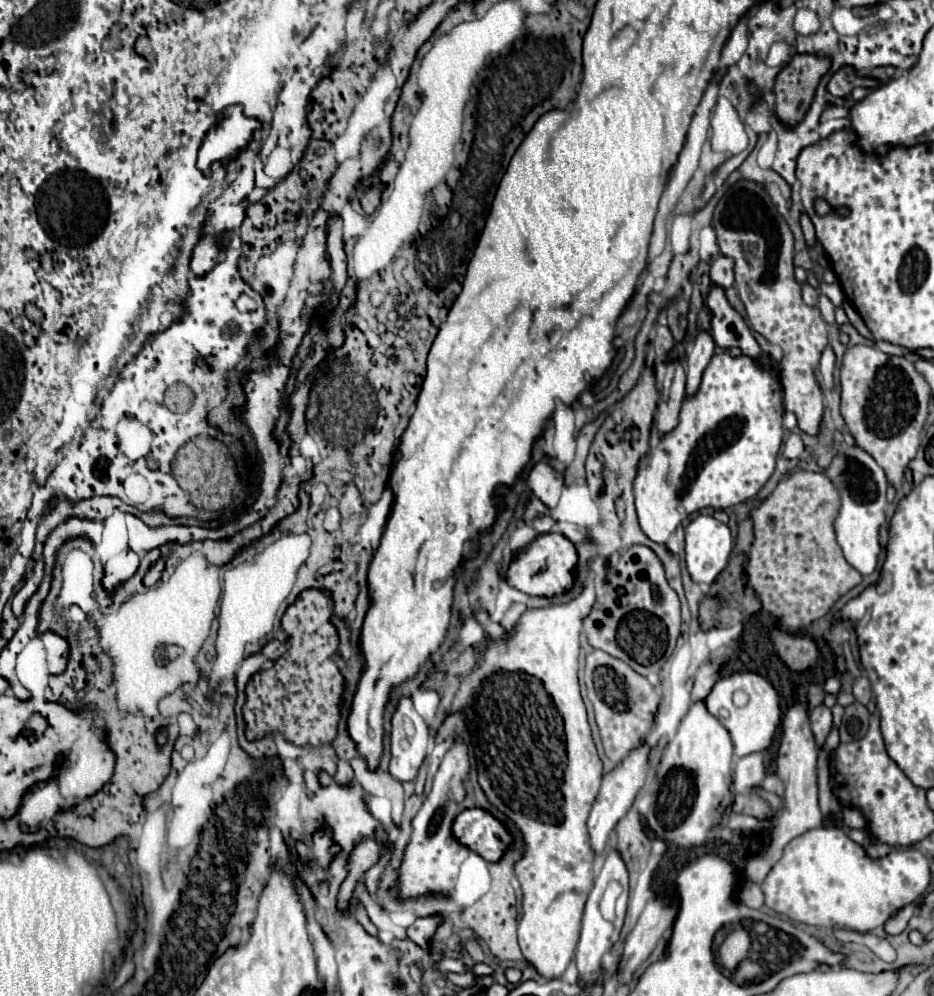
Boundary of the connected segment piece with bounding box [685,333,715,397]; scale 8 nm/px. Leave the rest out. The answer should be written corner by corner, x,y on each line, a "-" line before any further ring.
699,333
695,339
695,345
691,349
691,353
685,359
685,369
687,369
687,387
685,387
685,395
693,397
701,385
701,377
705,367
709,365
711,357
715,353
715,343
711,339
709,333

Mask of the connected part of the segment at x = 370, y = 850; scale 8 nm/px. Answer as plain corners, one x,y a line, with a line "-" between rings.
363,841
363,843
359,843
355,847
355,851
353,851
353,855
349,859
349,865
347,865
349,867
349,875
347,875
347,879
343,881
343,885
339,889
339,897
337,897
339,909
347,907
347,903
351,899
351,895
353,895
353,889
355,889
359,877
369,867
373,867
381,859
381,855
383,855
383,851
381,851
381,847
375,841

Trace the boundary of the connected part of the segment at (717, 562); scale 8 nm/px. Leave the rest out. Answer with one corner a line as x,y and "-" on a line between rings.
697,515
685,529
685,561
693,581
713,583
727,567
733,537
725,523
711,515

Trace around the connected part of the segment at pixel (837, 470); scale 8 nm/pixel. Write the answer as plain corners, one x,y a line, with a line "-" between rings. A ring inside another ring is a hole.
845,443
839,447
839,455
831,461
831,465
825,471
827,477
839,487
841,491
841,509
835,519
835,531
837,541
843,549
843,555
851,567
855,567
861,575
871,575
877,567
881,543
879,543
879,531
885,519
885,491
887,491
887,479
883,469
875,463
871,455
867,455
863,449
847,447

